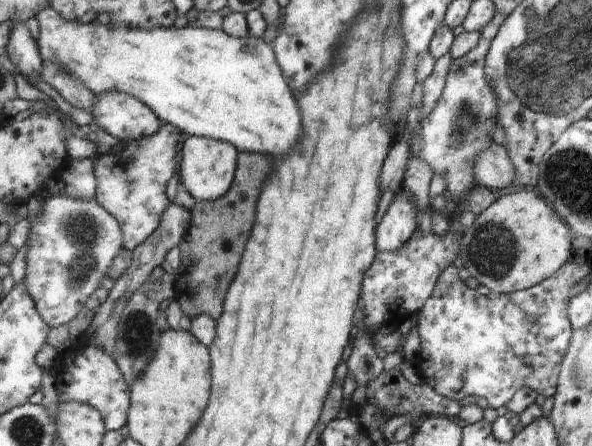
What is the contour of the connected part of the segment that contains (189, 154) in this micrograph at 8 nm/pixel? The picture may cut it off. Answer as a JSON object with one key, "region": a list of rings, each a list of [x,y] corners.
{"region":[[[190,136],[179,149],[179,178],[195,199],[214,202],[229,191],[236,172],[238,155],[238,149],[230,143],[203,136]]]}

